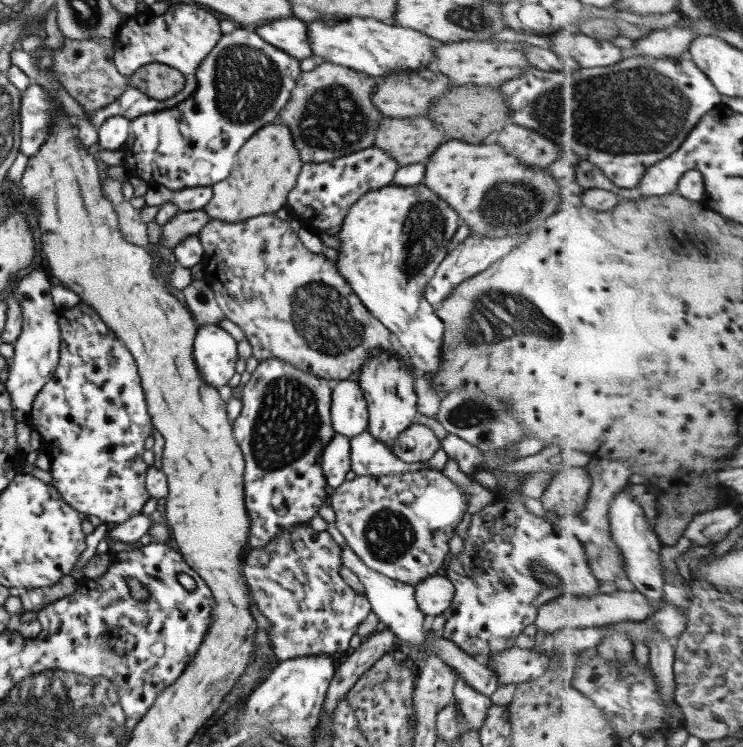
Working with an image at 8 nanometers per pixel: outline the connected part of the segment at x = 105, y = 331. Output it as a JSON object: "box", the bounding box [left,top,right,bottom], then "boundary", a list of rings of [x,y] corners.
{"box":[27,302,151,525],"boundary":[[[82,302],[71,308],[58,310],[57,317],[59,320],[59,337],[61,337],[61,344],[59,344],[59,360],[57,367],[51,379],[41,387],[41,390],[35,395],[31,409],[27,416],[28,424],[34,429],[41,438],[41,444],[47,451],[49,456],[49,470],[47,470],[52,480],[50,486],[57,489],[57,493],[61,495],[61,499],[73,508],[77,513],[84,513],[91,516],[97,516],[101,523],[108,525],[121,524],[127,520],[127,517],[132,517],[142,513],[142,507],[149,500],[149,493],[145,490],[145,472],[150,466],[145,464],[141,459],[141,454],[145,452],[143,444],[145,438],[151,434],[151,417],[147,413],[147,405],[145,404],[144,394],[140,385],[140,379],[136,372],[136,365],[131,356],[131,353],[123,346],[123,342],[115,338],[115,334],[107,326],[101,318],[91,308],[88,308]]]}

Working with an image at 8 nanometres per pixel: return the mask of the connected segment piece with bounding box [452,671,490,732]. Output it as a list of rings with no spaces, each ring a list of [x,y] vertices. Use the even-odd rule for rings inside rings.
[[[454,671],[454,674],[457,677],[455,677],[453,685],[452,698],[459,702],[458,710],[467,722],[468,731],[478,731],[490,705],[489,697],[479,694],[475,689],[467,686],[457,671]]]

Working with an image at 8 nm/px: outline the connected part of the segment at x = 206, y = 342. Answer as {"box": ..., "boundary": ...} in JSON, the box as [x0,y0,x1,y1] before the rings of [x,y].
{"box":[191,324,237,387],"boundary":[[[217,324],[197,327],[191,355],[195,359],[199,375],[213,387],[225,386],[235,373],[237,341]]]}

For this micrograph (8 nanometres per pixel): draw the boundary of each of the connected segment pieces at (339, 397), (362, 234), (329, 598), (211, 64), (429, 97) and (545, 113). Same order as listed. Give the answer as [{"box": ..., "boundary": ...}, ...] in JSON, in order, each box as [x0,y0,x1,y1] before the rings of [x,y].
[{"box":[329,377,368,440],"boundary":[[[353,377],[332,384],[329,416],[333,432],[347,437],[347,440],[362,433],[367,427],[368,412],[363,398],[363,391],[361,391]]]},{"box":[333,184,460,375],"boundary":[[[421,184],[413,186],[395,186],[387,185],[379,190],[369,190],[365,192],[363,196],[359,196],[359,200],[353,202],[351,208],[347,208],[347,214],[341,222],[341,231],[336,235],[339,241],[341,241],[341,250],[337,251],[338,256],[337,260],[333,262],[338,270],[339,274],[345,278],[345,281],[349,283],[349,287],[354,290],[354,294],[359,298],[359,301],[363,304],[364,308],[367,308],[367,311],[379,320],[385,328],[389,329],[389,332],[392,332],[397,337],[397,342],[403,346],[404,350],[407,351],[409,355],[410,366],[413,370],[420,375],[437,375],[440,370],[441,365],[441,338],[444,336],[444,323],[441,322],[441,319],[435,315],[435,306],[429,305],[424,298],[424,290],[426,284],[434,276],[434,271],[439,265],[439,262],[443,260],[446,256],[446,247],[450,242],[453,234],[456,232],[457,227],[460,224],[459,217],[457,213],[447,206],[446,202],[443,202],[440,198],[437,198],[436,194],[431,194],[431,190],[427,190],[427,186],[421,186]]]},{"box":[242,526,370,661],"boundary":[[[293,526],[291,530],[281,530],[279,534],[275,534],[271,541],[267,542],[265,546],[261,548],[251,548],[249,553],[246,554],[244,558],[244,569],[242,570],[245,578],[245,583],[247,584],[249,591],[252,595],[252,600],[256,604],[259,612],[269,620],[269,630],[266,632],[269,642],[271,642],[271,650],[275,654],[277,661],[286,661],[295,657],[302,657],[313,654],[327,653],[328,655],[334,652],[345,651],[348,648],[349,640],[353,634],[357,632],[357,626],[367,618],[367,614],[370,612],[369,601],[365,599],[365,595],[355,593],[355,591],[343,582],[343,579],[339,576],[340,558],[339,554],[341,549],[339,545],[331,539],[331,536],[327,531],[315,531],[306,526]]]},{"box":[124,30,300,191],"boundary":[[[233,30],[223,34],[209,54],[195,69],[196,87],[185,100],[173,108],[142,114],[131,120],[133,142],[124,148],[124,168],[135,168],[151,186],[177,191],[198,186],[211,186],[225,180],[235,166],[239,147],[261,126],[277,121],[279,110],[287,102],[291,89],[300,74],[299,59],[277,50],[262,38],[247,32]]]},{"box":[371,68,451,118],"boundary":[[[429,68],[423,69],[405,69],[395,71],[385,75],[381,84],[375,85],[375,90],[371,93],[371,104],[379,110],[384,117],[391,118],[407,118],[425,116],[427,107],[431,105],[431,101],[443,97],[445,92],[451,88],[449,78],[435,73]]]},{"box":[498,56,721,189],"boundary":[[[629,56],[620,63],[611,66],[600,66],[595,68],[583,68],[577,71],[551,71],[545,72],[537,70],[532,66],[523,66],[517,77],[502,82],[498,88],[503,94],[503,102],[507,102],[507,118],[509,122],[535,130],[539,136],[555,142],[561,152],[575,152],[581,156],[581,161],[587,160],[597,166],[603,174],[610,178],[611,182],[618,187],[634,189],[639,186],[641,179],[645,177],[647,169],[658,163],[661,159],[667,158],[673,154],[686,141],[689,133],[699,124],[699,121],[710,113],[719,103],[721,103],[721,92],[713,81],[701,70],[689,57],[684,58],[651,58],[651,56]]]}]

